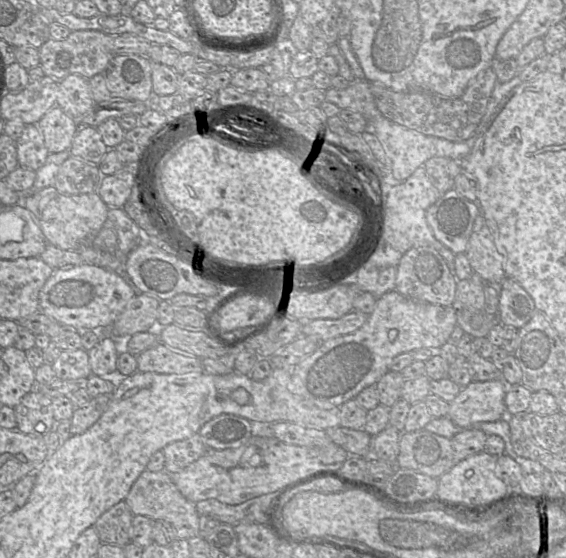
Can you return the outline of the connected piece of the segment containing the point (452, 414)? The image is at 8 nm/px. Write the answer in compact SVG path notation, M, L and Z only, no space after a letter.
M501 378L472 381L449 402L447 417L462 428L482 422L495 422L507 416L504 397L507 385Z

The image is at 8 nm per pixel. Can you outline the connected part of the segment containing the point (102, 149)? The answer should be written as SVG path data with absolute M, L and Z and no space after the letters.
M80 126L69 150L71 156L97 165L109 148L103 142L97 127Z

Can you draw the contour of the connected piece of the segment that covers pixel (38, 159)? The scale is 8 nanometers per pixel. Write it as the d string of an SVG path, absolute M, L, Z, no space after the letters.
M28 124L16 140L18 165L31 170L42 167L49 155L38 124Z

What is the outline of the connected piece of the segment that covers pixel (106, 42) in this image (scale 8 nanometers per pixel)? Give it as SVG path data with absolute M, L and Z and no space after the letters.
M96 30L72 31L64 40L48 39L39 50L39 66L46 76L62 80L68 75L79 74L92 78L104 74L114 55L114 36Z

